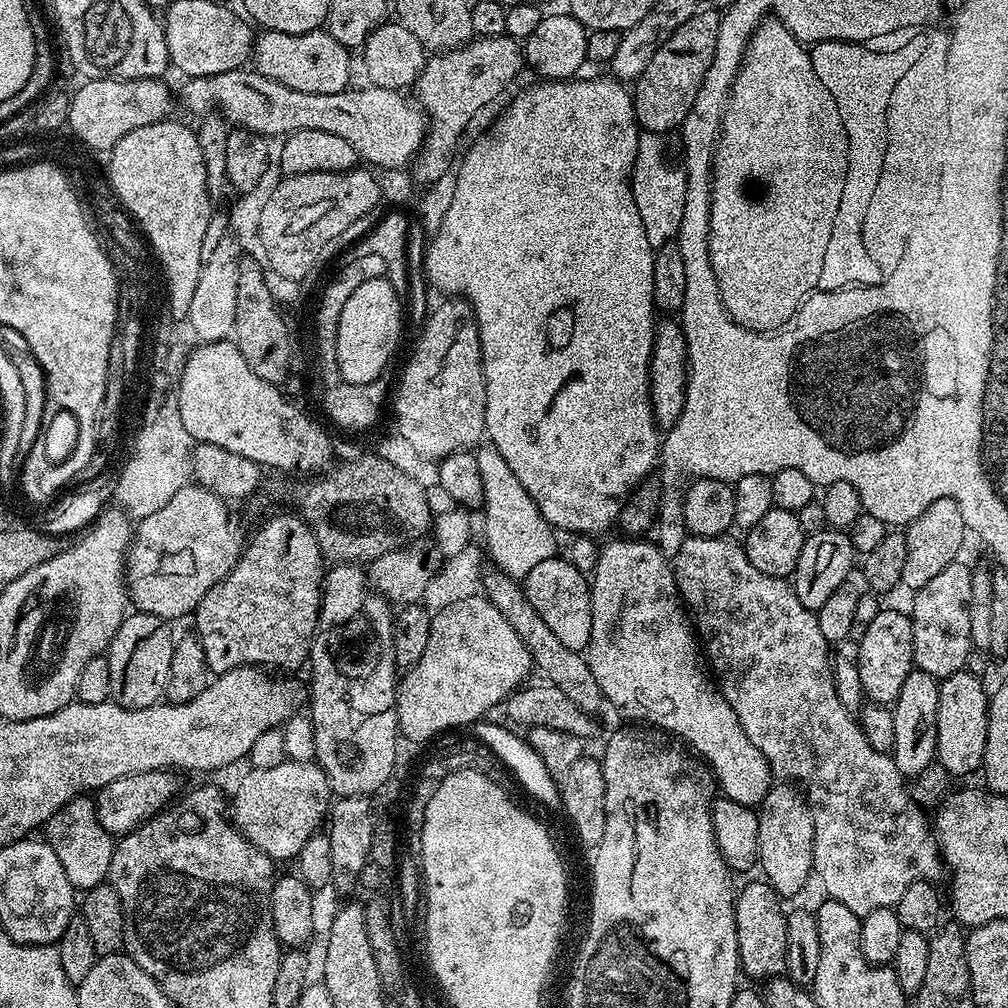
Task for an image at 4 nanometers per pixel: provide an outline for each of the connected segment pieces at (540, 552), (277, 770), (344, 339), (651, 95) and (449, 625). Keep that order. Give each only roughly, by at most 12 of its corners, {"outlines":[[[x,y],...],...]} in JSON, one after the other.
{"outlines":[[[491,442],[482,474],[487,559],[523,581],[557,555],[542,518]],[[315,760],[249,767],[230,819],[295,861],[334,793]],[[362,282],[338,318],[346,382],[385,375],[400,342],[401,293]],[[721,13],[670,33],[634,81],[641,129],[675,133],[710,70]],[[484,594],[433,615],[396,685],[399,735],[475,725],[531,652]]]}

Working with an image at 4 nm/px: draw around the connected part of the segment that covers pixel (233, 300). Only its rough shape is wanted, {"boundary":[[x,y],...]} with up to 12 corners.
{"boundary":[[226,233],[204,262],[187,325],[201,343],[231,339],[242,249]]}

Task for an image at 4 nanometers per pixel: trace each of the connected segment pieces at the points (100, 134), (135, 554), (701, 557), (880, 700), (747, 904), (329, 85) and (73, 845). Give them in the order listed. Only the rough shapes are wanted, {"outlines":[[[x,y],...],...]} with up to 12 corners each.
{"outlines":[[[91,78],[71,93],[67,127],[105,153],[173,115],[163,79]],[[189,482],[142,517],[131,603],[191,617],[244,553],[229,501]],[[743,543],[676,585],[720,693],[858,917],[939,881],[933,825],[835,693],[816,612]],[[885,607],[854,652],[865,697],[895,704],[914,671],[911,615]],[[763,879],[739,889],[743,975],[761,982],[786,966],[786,908]],[[326,30],[261,31],[251,63],[290,90],[349,87],[349,49]],[[87,795],[66,802],[42,836],[72,888],[108,880],[114,838]]]}

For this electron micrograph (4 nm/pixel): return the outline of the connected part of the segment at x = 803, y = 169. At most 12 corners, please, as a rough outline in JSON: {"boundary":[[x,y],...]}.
{"boundary":[[761,20],[712,153],[710,266],[771,334],[819,289],[848,136]]}

